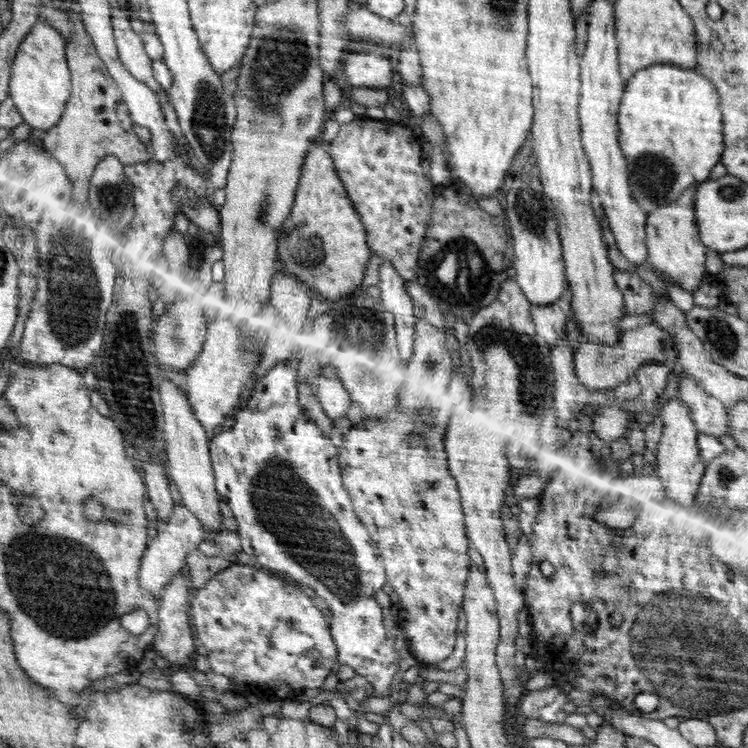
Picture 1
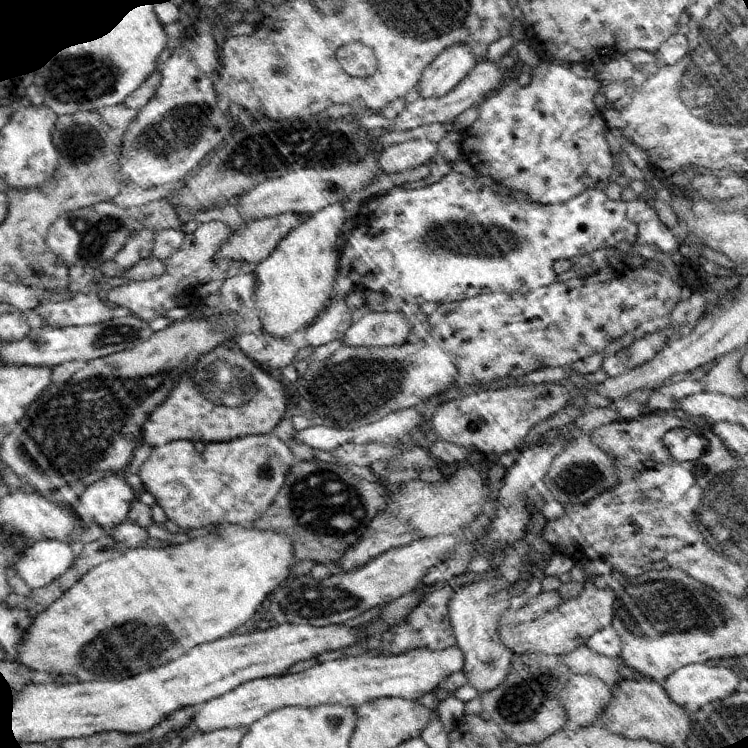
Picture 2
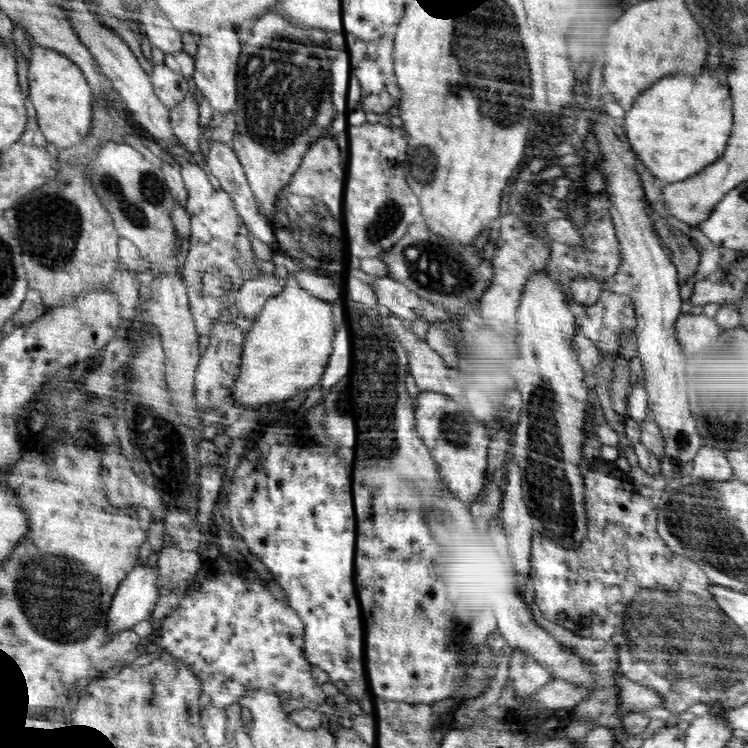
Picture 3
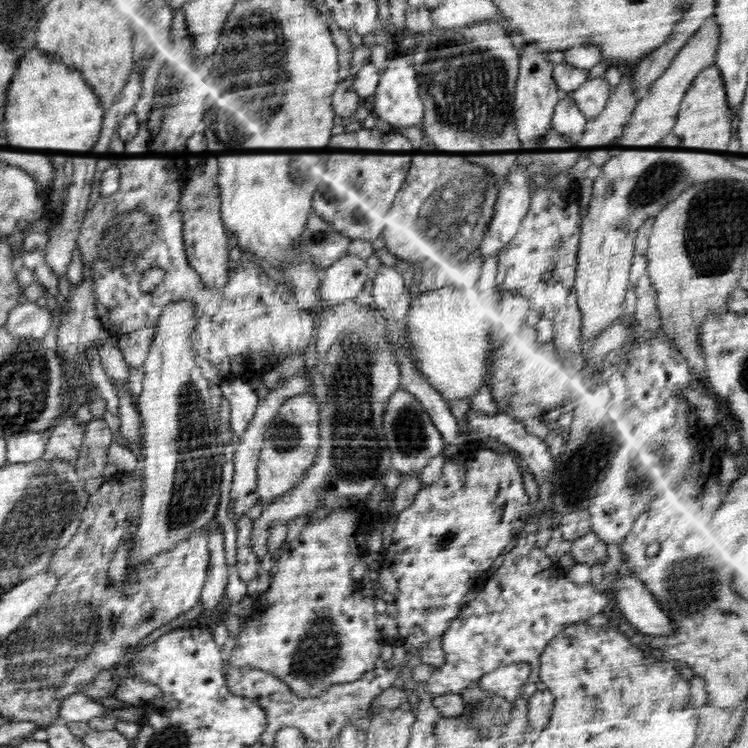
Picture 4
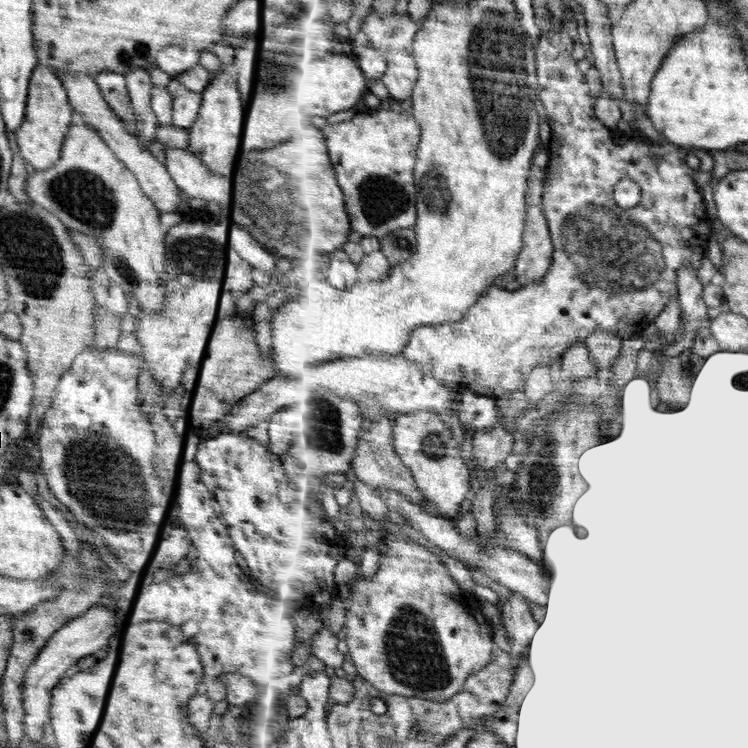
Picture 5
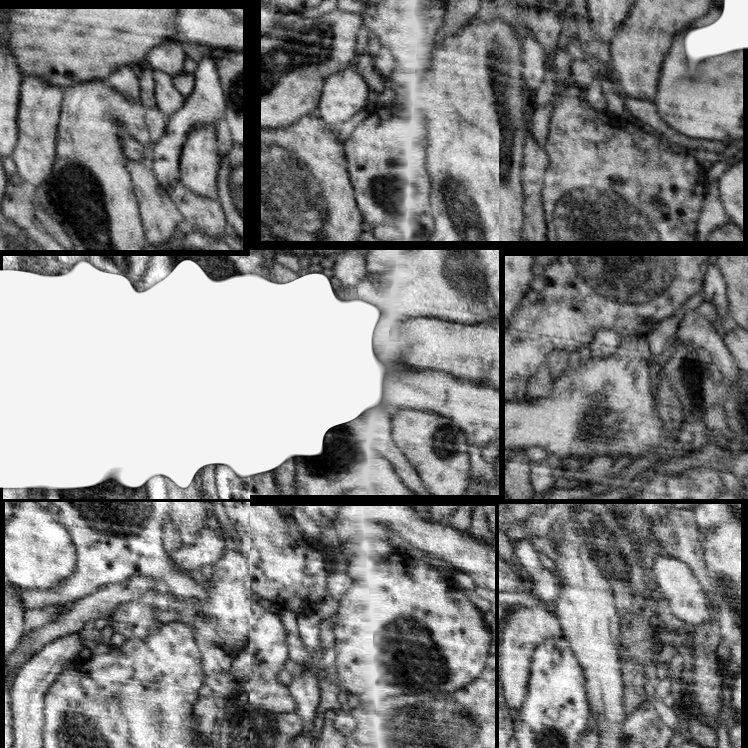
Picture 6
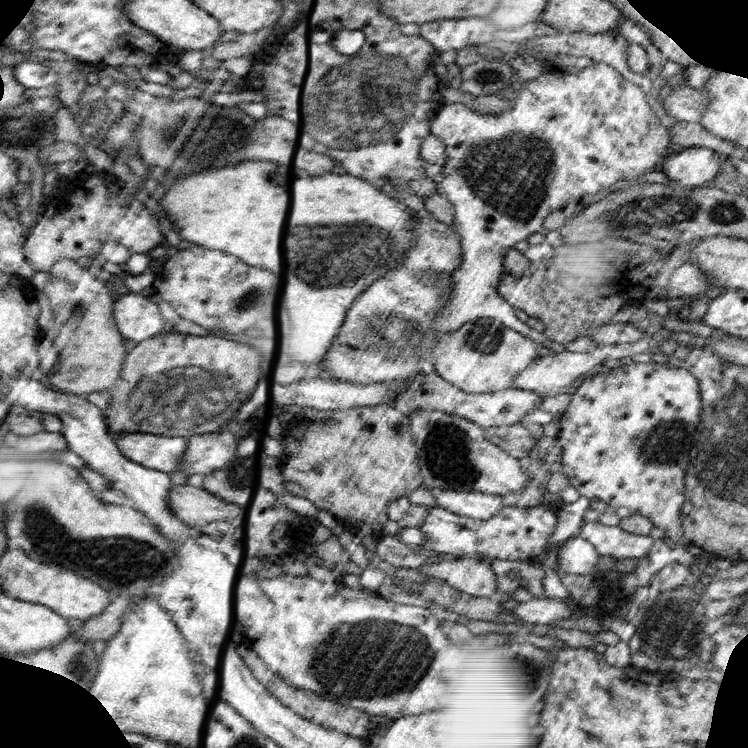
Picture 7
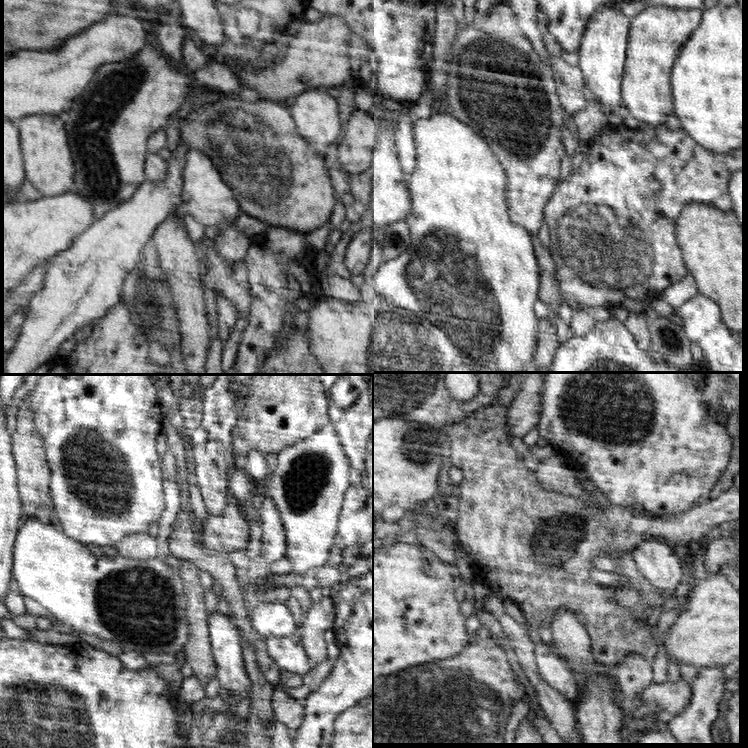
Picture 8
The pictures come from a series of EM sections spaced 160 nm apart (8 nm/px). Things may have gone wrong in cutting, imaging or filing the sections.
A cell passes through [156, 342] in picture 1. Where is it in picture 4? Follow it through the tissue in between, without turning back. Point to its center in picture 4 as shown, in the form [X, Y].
[529, 378]

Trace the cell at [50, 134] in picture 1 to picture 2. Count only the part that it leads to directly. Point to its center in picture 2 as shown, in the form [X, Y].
[89, 145]

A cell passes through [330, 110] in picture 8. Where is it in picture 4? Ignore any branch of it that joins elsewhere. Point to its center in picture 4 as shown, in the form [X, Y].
[395, 100]

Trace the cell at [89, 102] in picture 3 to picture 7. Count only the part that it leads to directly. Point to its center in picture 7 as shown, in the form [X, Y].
[73, 595]

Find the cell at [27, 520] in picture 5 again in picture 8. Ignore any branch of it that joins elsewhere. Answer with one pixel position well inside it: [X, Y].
[141, 605]

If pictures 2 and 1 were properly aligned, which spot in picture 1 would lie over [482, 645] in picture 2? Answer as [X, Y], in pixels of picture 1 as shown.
[652, 342]

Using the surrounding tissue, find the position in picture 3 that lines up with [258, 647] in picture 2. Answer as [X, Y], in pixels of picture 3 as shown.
[548, 148]

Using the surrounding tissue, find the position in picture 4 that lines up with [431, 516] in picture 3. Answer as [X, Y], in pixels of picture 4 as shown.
[299, 518]

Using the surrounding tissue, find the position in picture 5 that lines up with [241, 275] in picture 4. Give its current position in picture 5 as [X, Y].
[492, 295]

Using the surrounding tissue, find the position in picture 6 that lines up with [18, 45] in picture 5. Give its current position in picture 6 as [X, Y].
[12, 47]

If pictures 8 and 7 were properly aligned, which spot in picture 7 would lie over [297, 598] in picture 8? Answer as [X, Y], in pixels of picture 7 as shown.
[564, 523]

